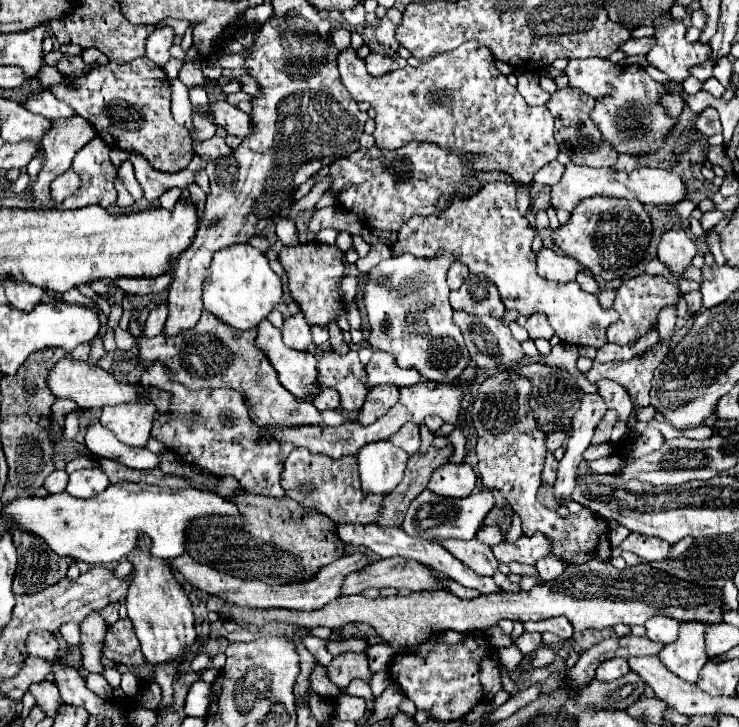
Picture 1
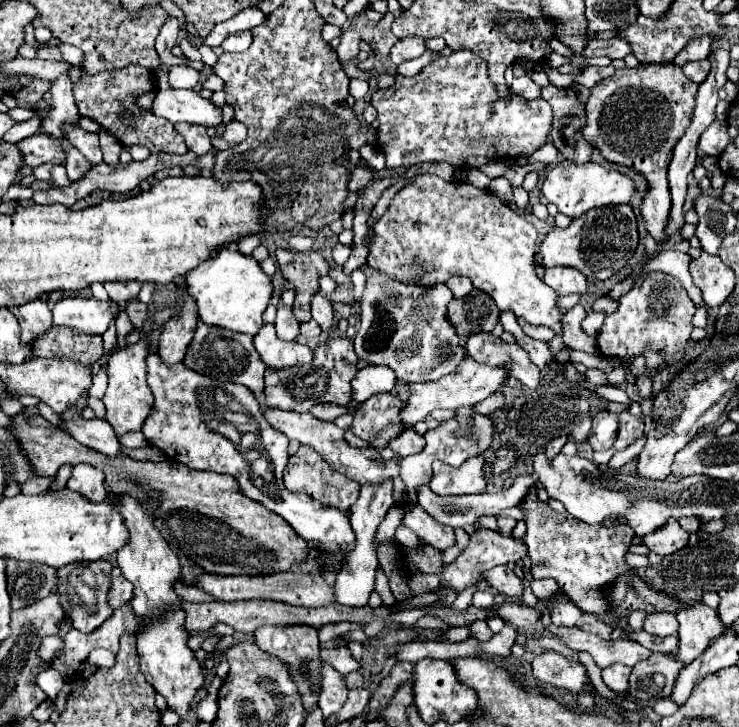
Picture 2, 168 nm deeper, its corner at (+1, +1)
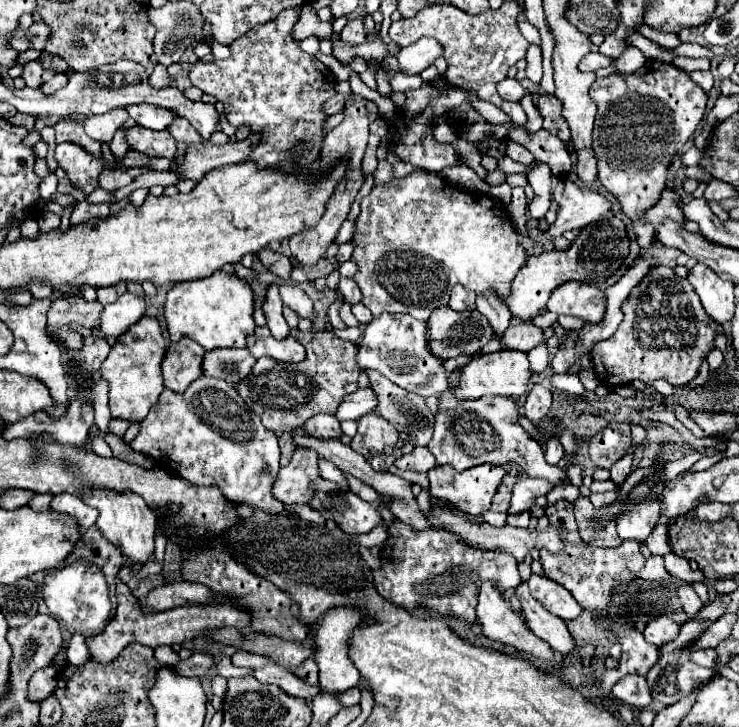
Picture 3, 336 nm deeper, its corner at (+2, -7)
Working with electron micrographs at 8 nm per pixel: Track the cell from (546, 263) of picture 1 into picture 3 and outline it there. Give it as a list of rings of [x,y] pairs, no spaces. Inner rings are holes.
[[[567,281],[551,295],[547,309],[557,315],[573,315],[585,323],[599,323],[605,317],[605,293],[595,285]]]

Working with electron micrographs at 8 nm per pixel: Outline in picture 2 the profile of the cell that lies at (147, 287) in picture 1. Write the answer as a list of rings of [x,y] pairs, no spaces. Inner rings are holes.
[[[128,281],[128,283],[104,283],[104,287],[106,287],[106,291],[108,291],[108,295],[110,295],[112,301],[124,303],[124,301],[128,301],[128,299],[134,299],[134,297],[140,293],[142,283],[138,283],[138,281]]]

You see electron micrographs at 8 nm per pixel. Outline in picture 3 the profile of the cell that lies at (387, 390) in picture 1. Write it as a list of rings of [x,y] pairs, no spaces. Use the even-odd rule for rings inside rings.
[[[369,413],[367,417],[359,419],[359,429],[349,447],[363,455],[367,463],[383,473],[389,471],[389,467],[401,457],[401,449],[397,447],[399,431],[391,427],[385,419],[379,419],[379,415]]]

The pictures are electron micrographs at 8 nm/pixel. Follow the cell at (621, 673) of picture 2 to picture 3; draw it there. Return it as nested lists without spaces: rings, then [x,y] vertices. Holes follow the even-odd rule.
[[[625,675],[619,683],[615,683],[613,695],[619,703],[631,707],[649,707],[653,703],[651,687],[647,685],[647,679],[641,675]]]

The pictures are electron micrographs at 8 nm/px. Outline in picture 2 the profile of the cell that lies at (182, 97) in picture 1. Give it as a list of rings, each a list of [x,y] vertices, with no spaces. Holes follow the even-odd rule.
[[[176,123],[174,129],[184,137],[188,149],[194,151],[196,155],[204,155],[208,151],[214,151],[212,139],[206,135],[206,129],[204,127],[192,125],[192,123]]]

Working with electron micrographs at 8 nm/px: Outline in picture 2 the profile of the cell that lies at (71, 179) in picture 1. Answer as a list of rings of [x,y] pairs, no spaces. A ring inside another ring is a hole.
[[[188,151],[186,155],[170,155],[170,153],[160,153],[160,155],[150,155],[146,161],[132,161],[130,165],[116,165],[116,167],[110,167],[106,163],[100,163],[100,165],[94,165],[82,179],[78,181],[72,181],[68,187],[50,187],[48,191],[36,191],[34,193],[34,203],[62,203],[66,207],[72,207],[78,199],[90,195],[92,191],[98,191],[98,189],[108,189],[112,193],[130,193],[134,191],[142,181],[152,181],[154,175],[162,169],[168,169],[168,167],[186,167],[186,165],[196,165],[198,169],[202,169],[204,173],[210,173],[212,169],[212,163],[214,163],[214,153],[212,155],[192,155],[192,151]]]

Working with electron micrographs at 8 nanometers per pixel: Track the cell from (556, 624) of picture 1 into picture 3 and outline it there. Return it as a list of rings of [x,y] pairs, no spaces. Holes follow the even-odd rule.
[[[531,575],[529,589],[531,589],[531,595],[543,607],[547,607],[553,615],[559,615],[561,619],[575,619],[583,611],[583,607],[575,601],[575,597],[555,581],[545,583],[545,577]]]

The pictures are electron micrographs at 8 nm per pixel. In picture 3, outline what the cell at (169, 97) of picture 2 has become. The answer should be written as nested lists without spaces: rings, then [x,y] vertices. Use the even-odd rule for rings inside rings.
[[[141,103],[141,105],[127,105],[125,111],[129,113],[131,119],[135,119],[137,125],[147,127],[147,129],[167,129],[171,125],[171,119],[175,117],[173,111],[167,111],[159,105],[149,105],[149,103]]]

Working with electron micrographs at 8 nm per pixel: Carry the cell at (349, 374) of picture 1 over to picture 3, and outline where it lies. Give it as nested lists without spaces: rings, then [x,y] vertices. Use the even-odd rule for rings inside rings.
[[[317,331],[309,343],[305,343],[307,357],[301,363],[283,363],[271,357],[263,357],[253,365],[251,377],[235,385],[241,399],[253,413],[261,417],[261,423],[273,433],[301,427],[307,419],[319,413],[335,413],[345,395],[357,389],[357,377],[361,373],[357,365],[357,345],[339,339],[333,331]]]

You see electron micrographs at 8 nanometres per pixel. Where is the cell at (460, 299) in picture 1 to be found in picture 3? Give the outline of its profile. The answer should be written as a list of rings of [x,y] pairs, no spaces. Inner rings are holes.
[[[439,307],[427,321],[427,343],[437,359],[453,359],[459,355],[475,355],[483,345],[493,339],[489,321],[479,311],[451,311],[451,307]]]

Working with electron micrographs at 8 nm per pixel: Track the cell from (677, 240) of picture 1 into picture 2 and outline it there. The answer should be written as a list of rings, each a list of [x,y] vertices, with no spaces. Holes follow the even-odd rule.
[[[662,63],[662,65],[638,65],[634,69],[624,67],[616,69],[616,73],[608,79],[602,79],[592,87],[592,93],[586,101],[586,127],[584,127],[584,137],[608,159],[610,163],[618,163],[624,167],[632,167],[640,173],[646,175],[648,179],[648,195],[642,201],[642,217],[646,221],[648,233],[656,241],[666,241],[666,227],[670,221],[670,189],[668,189],[668,179],[666,179],[666,167],[668,159],[672,157],[672,147],[680,135],[684,135],[690,119],[692,119],[692,103],[696,95],[698,83],[690,81],[680,67],[672,63]]]

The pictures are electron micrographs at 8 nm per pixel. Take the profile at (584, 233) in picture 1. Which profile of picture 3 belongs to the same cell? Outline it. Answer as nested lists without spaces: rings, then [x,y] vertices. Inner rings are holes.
[[[607,217],[595,221],[581,229],[579,239],[573,241],[573,245],[567,251],[553,249],[551,253],[543,251],[537,255],[529,255],[525,265],[515,275],[505,303],[517,321],[523,323],[531,321],[541,309],[545,309],[547,299],[559,285],[567,281],[585,281],[599,285],[621,269],[627,255],[629,255],[629,237],[625,231],[625,223],[619,217]]]

